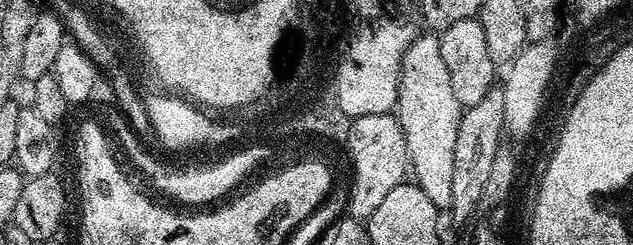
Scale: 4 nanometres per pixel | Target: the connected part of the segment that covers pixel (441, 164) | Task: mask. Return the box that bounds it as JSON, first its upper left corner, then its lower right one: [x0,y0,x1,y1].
[397,32,464,208]

